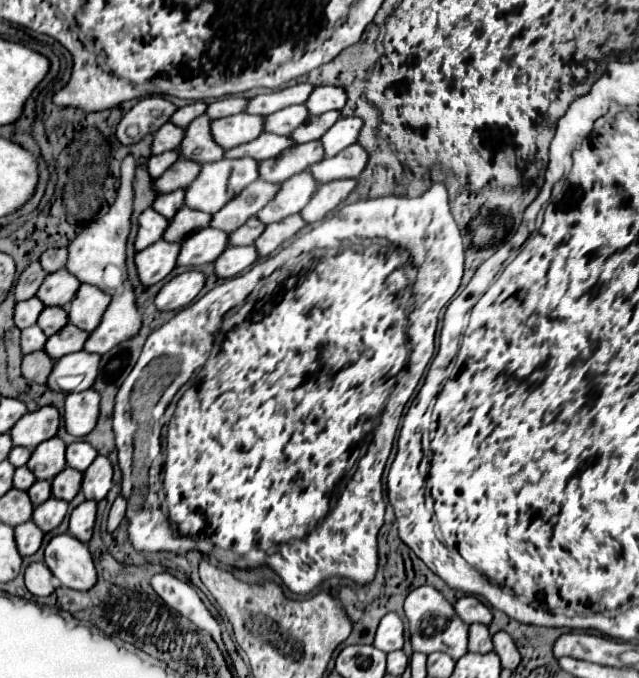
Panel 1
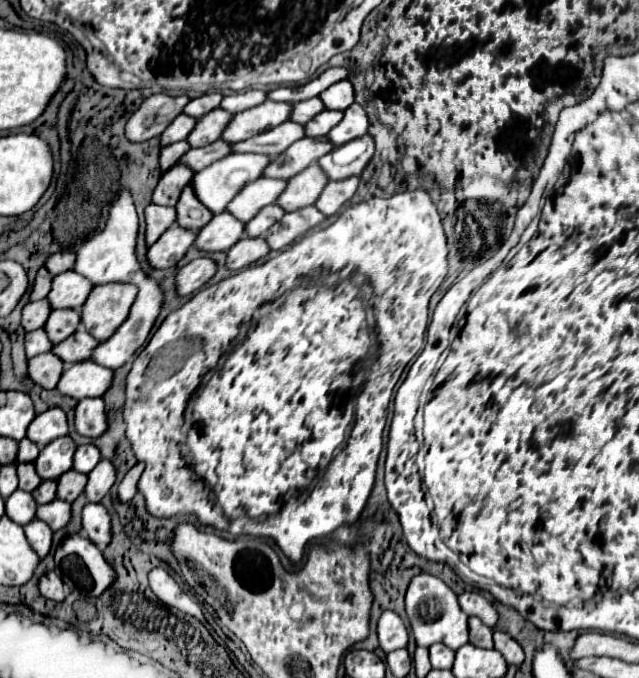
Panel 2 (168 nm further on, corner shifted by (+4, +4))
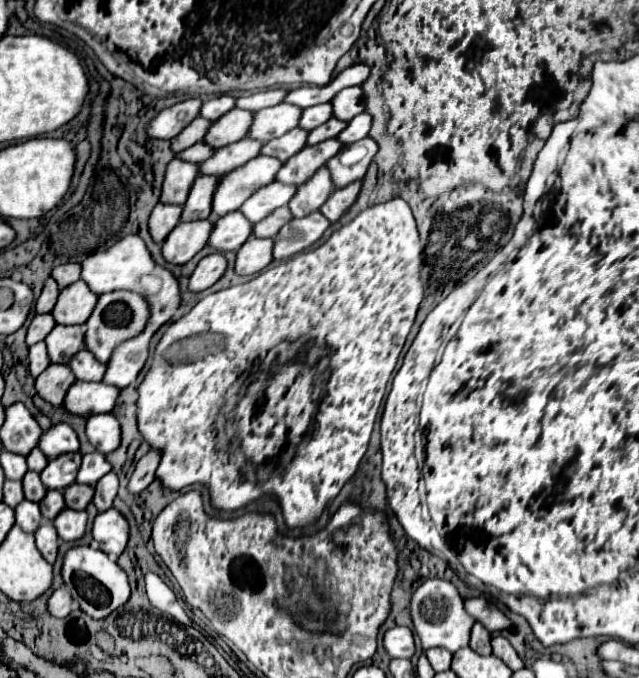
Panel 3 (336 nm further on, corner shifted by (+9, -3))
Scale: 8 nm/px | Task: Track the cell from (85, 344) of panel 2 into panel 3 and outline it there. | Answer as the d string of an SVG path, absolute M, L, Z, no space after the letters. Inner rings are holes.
M80 349L70 357L68 367L72 369L74 377L80 381L102 381L106 365L102 365L88 349Z

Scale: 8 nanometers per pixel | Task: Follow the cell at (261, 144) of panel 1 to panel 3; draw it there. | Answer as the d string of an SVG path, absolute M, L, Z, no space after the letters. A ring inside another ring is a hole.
M296 127L296 129L288 131L286 135L264 143L262 145L262 155L276 157L276 159L280 159L284 163L286 159L290 159L294 153L298 153L306 145L306 137L308 137L308 131Z

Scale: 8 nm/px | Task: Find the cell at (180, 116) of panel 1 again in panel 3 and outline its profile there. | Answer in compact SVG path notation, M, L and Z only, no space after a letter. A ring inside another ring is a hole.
M220 95L220 97L214 97L210 101L204 103L202 111L198 113L202 119L208 119L208 121L216 121L218 117L222 117L226 111L230 111L234 107L234 97L230 95Z

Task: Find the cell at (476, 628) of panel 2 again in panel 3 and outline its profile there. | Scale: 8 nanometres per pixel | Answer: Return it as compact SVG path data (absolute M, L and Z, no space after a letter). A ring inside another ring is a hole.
M474 623L472 633L470 633L470 647L480 655L490 655L492 653L490 639L492 639L490 631L482 623Z

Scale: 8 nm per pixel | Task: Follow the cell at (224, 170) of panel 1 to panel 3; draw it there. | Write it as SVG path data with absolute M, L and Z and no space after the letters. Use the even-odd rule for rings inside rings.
M258 155L240 169L232 169L222 175L218 181L218 189L214 189L212 217L222 217L224 213L236 211L256 189L274 181L274 175L282 163L274 157Z

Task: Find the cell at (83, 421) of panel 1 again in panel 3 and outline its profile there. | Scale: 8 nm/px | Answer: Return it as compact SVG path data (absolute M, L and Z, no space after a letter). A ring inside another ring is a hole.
M96 413L86 419L86 437L100 451L110 453L120 445L120 425L112 413Z

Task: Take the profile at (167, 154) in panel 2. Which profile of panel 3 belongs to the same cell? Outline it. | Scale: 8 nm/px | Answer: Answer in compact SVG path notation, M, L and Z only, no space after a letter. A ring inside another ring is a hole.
M196 143L196 145L188 147L188 149L184 149L182 153L178 153L176 157L182 157L184 161L198 163L198 161L204 161L204 157L208 159L210 155L212 155L212 147L208 147L206 143Z

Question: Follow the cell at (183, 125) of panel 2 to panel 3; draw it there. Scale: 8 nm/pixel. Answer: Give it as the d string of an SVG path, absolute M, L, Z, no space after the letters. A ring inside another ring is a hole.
M196 117L190 125L186 125L186 129L182 129L182 133L178 133L178 137L174 137L174 139L170 141L172 151L174 151L174 153L180 153L180 151L184 151L186 147L202 141L202 139L204 139L204 133L208 131L208 127L210 127L210 121Z

